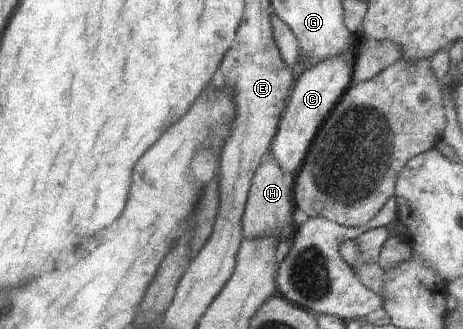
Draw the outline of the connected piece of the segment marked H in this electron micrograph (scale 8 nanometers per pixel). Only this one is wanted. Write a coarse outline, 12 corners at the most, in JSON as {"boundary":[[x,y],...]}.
{"boundary":[[269,154],[251,179],[246,239],[291,238],[291,178]]}

